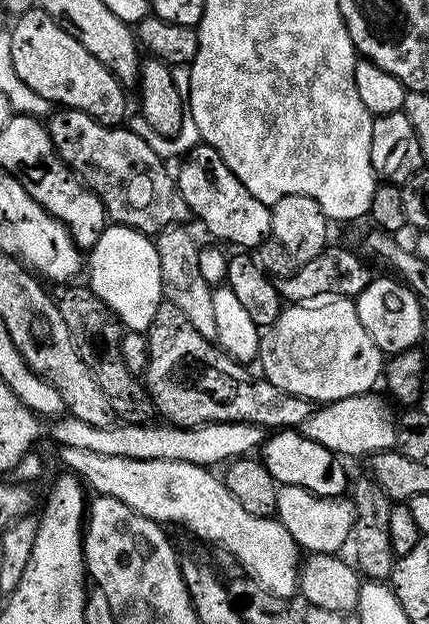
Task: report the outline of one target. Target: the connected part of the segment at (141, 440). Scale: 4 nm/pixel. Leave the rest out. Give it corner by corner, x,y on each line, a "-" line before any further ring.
70,417
56,418
54,423
56,444
65,447
89,449
102,455
133,457
137,461
185,461
205,468
215,465
211,463
223,465
230,460
250,456
254,452
251,450
254,447
256,450
265,438
264,428
253,423
206,423
201,427
155,427
151,423
123,423
110,427
94,427

